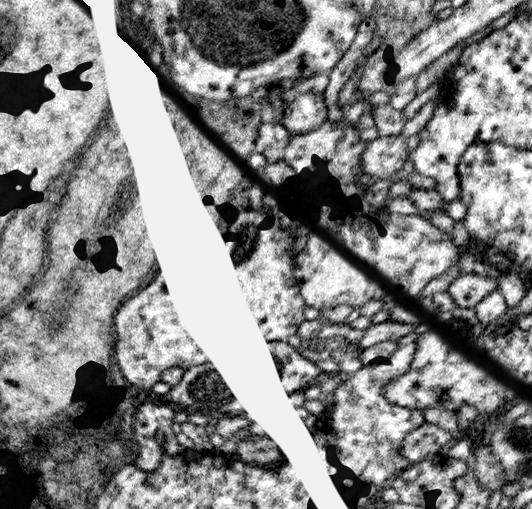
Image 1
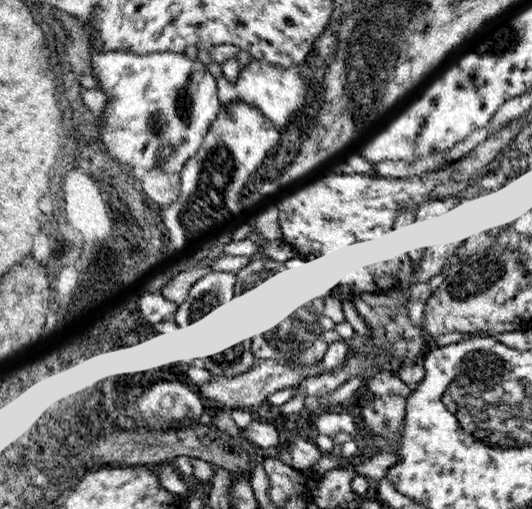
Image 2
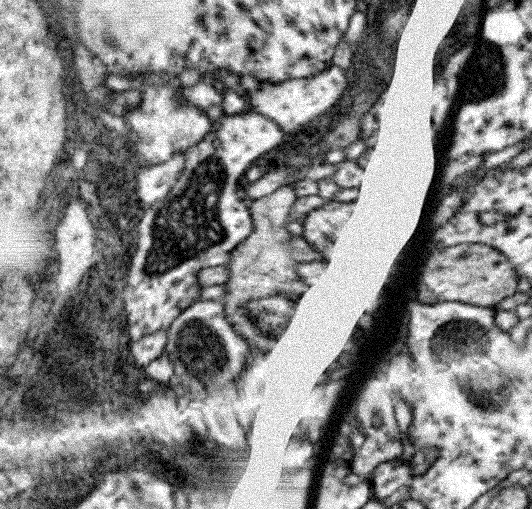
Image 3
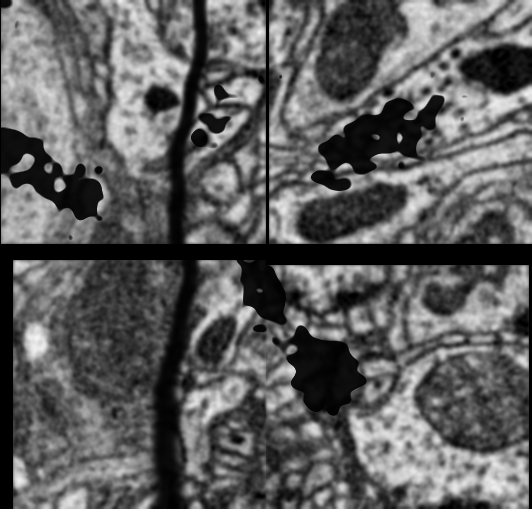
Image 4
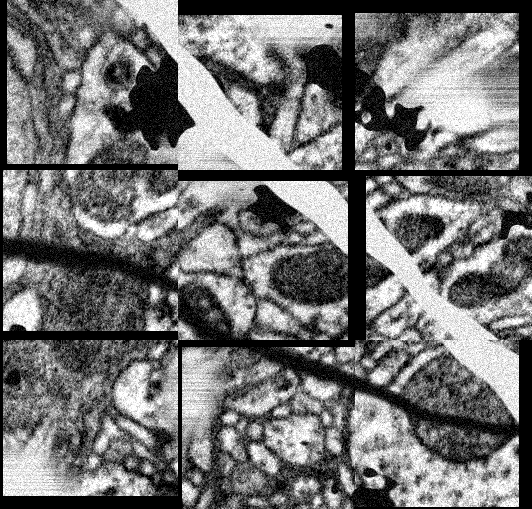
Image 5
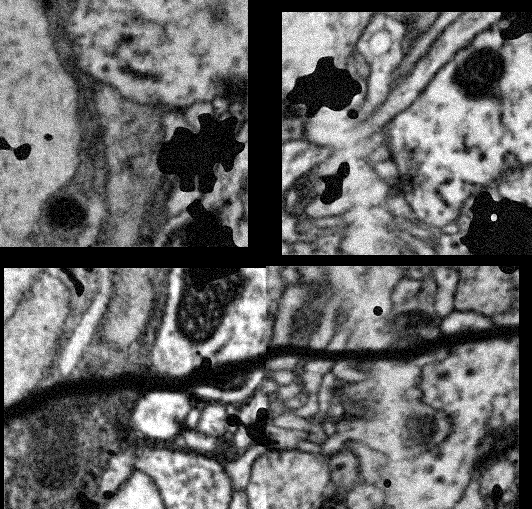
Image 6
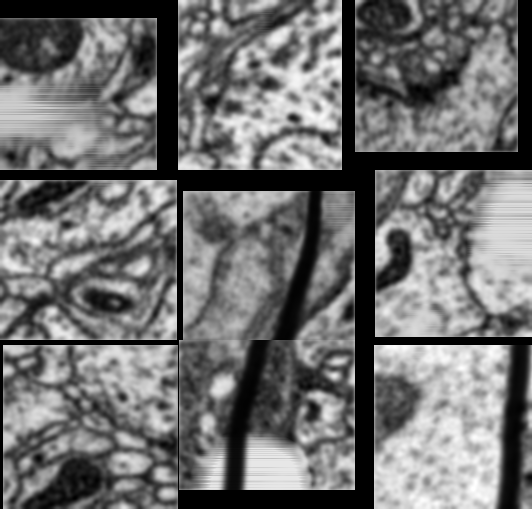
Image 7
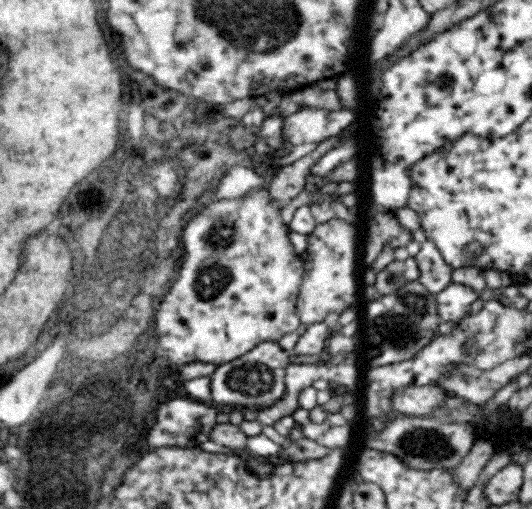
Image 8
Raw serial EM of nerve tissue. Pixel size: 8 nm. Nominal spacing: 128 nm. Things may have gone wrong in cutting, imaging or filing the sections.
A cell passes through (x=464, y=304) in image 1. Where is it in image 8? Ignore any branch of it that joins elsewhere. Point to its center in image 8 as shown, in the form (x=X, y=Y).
(x=400, y=274)

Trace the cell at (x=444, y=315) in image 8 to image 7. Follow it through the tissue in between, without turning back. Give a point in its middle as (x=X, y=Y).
(x=128, y=463)

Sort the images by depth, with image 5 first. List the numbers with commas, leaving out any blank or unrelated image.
5, 4, 2, 3, 6, 8, 7, 1

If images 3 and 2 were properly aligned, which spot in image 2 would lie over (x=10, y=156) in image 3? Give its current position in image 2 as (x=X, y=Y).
(x=24, y=152)

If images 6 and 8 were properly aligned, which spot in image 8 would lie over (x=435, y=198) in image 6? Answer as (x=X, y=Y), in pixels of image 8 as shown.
(x=393, y=169)

